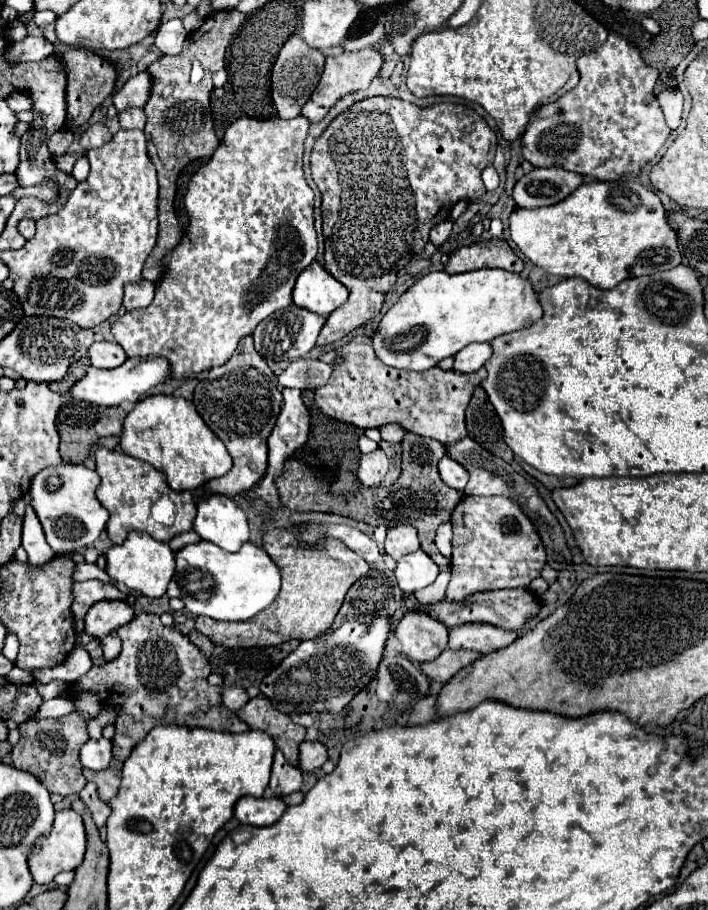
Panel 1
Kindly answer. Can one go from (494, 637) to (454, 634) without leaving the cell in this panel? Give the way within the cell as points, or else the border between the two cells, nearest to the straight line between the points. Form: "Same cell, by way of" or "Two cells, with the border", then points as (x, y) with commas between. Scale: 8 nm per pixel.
Same cell, by way of (483, 632)

